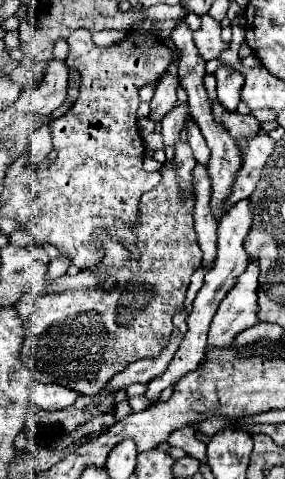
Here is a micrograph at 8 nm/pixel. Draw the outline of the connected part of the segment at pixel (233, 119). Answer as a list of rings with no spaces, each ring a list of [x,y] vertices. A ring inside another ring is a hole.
[[[213,105],[213,117],[215,121],[225,127],[225,131],[235,139],[235,141],[241,141],[241,139],[251,139],[255,137],[259,131],[261,131],[261,125],[259,121],[253,117],[253,115],[241,115],[241,113],[225,113],[225,109],[221,109],[221,105]]]

